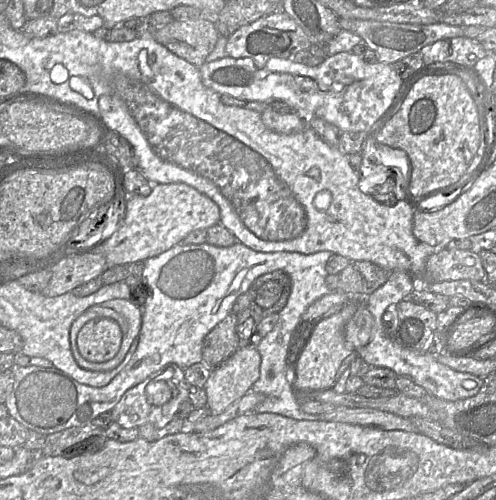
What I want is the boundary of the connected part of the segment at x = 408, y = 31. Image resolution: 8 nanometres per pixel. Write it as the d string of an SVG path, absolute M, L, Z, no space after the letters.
M339 18L341 29L350 31L361 37L366 44L376 52L378 61L393 65L406 56L420 51L424 46L441 39L463 37L461 26L450 25L443 22L432 24L408 24L390 21L354 20Z

